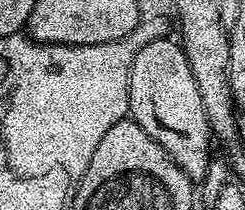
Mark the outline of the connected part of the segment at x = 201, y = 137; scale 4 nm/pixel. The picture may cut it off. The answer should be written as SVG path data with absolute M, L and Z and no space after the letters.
M168 37L149 41L137 53L131 66L131 80L129 81L129 115L134 119L153 141L157 141L167 151L167 156L183 170L192 181L202 181L207 175L207 166L211 163L213 152L211 143L213 136L211 126L205 117L205 105L201 105L201 92L197 90L197 81L193 81L193 69L189 69L187 58L182 46Z

